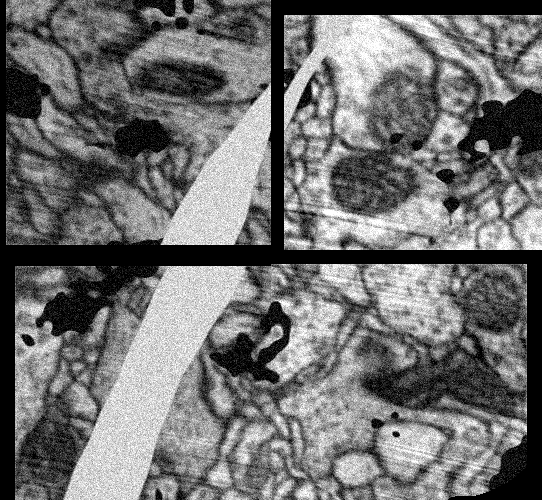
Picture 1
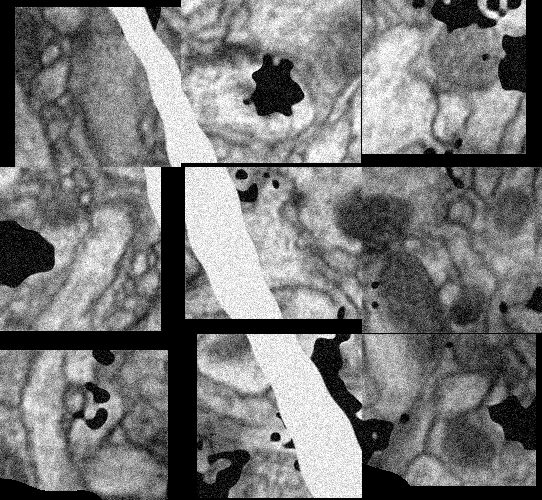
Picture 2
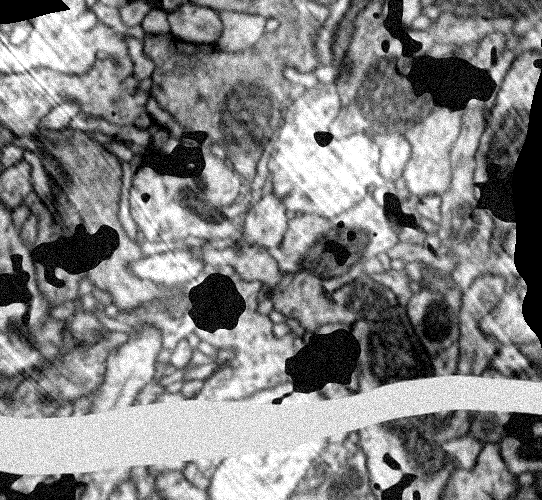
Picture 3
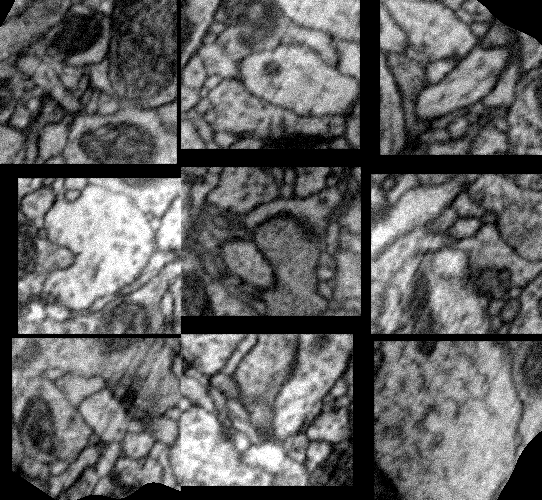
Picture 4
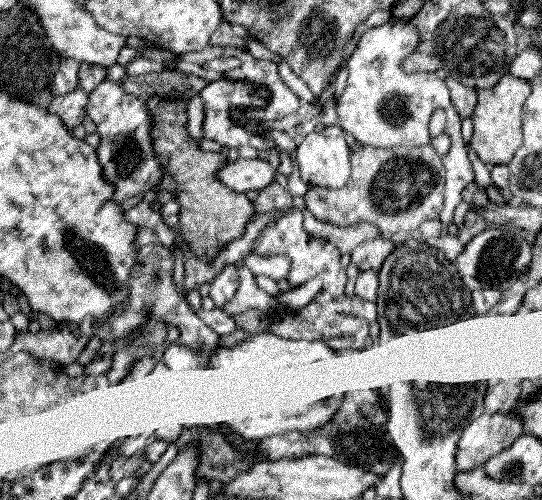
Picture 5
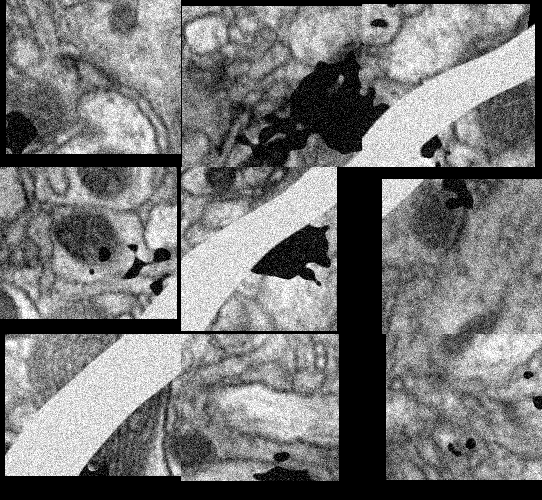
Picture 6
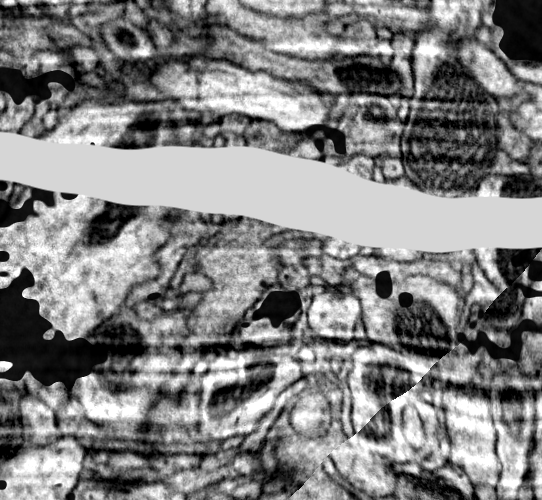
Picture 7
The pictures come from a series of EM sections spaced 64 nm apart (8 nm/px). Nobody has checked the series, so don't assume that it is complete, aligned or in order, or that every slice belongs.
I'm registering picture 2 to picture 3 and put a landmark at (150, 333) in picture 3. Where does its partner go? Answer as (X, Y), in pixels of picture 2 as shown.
(116, 235)

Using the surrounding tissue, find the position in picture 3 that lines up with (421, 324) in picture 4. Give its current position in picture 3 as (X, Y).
(33, 344)

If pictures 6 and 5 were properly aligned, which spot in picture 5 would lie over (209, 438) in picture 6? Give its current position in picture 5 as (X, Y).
(329, 433)

